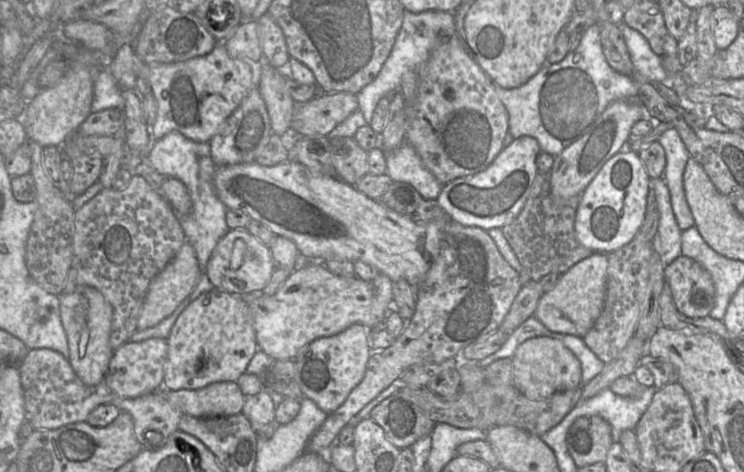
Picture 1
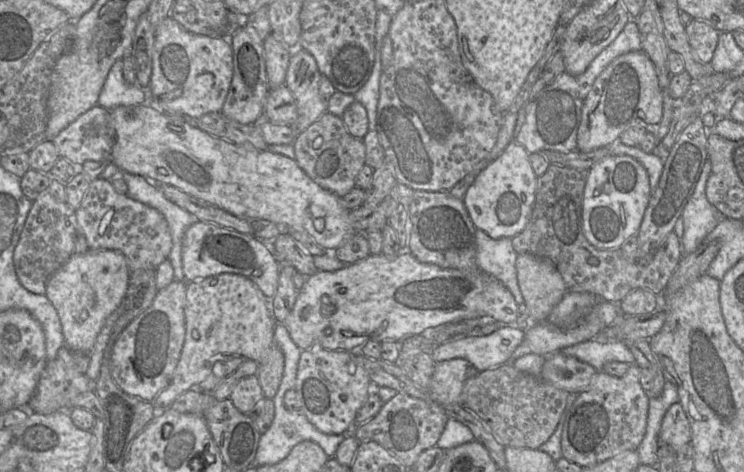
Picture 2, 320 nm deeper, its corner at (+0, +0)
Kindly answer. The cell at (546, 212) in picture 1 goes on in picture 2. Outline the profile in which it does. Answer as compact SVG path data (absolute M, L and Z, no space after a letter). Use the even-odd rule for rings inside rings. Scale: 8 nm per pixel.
M550 164L546 172L537 178L535 202L525 228L511 238L513 249L517 254L528 253L549 259L560 273L568 292L585 292L593 294L598 301L619 304L630 292L646 289L655 295L661 295L670 277L682 258L681 240L674 231L670 232L656 252L650 264L642 266L636 261L628 261L619 249L597 249L585 238L582 231L583 191L587 180L587 170L562 167Z

